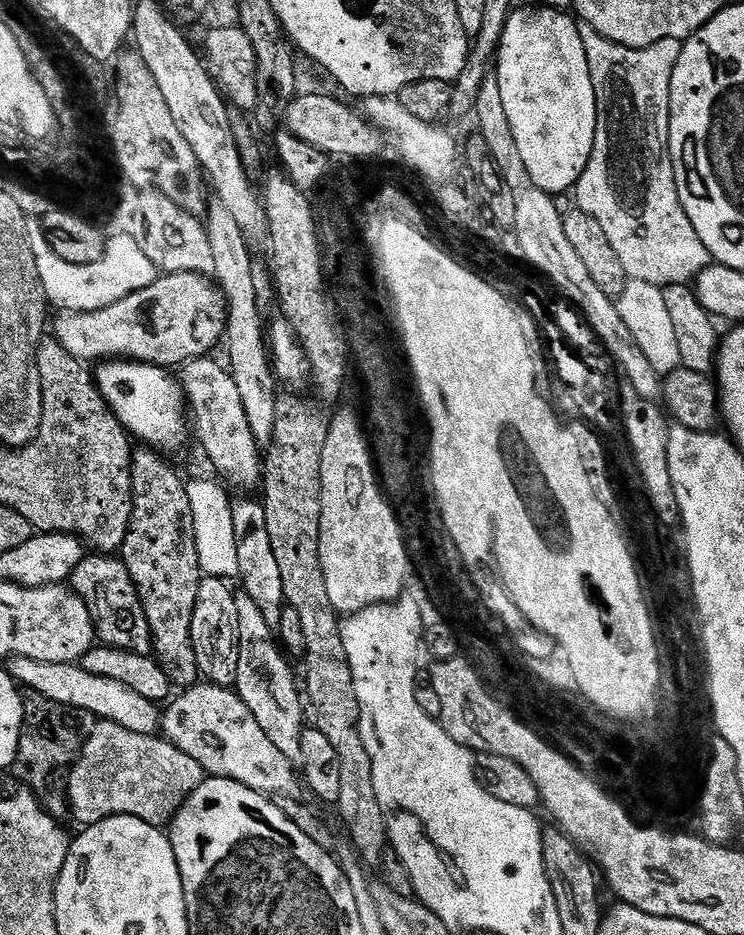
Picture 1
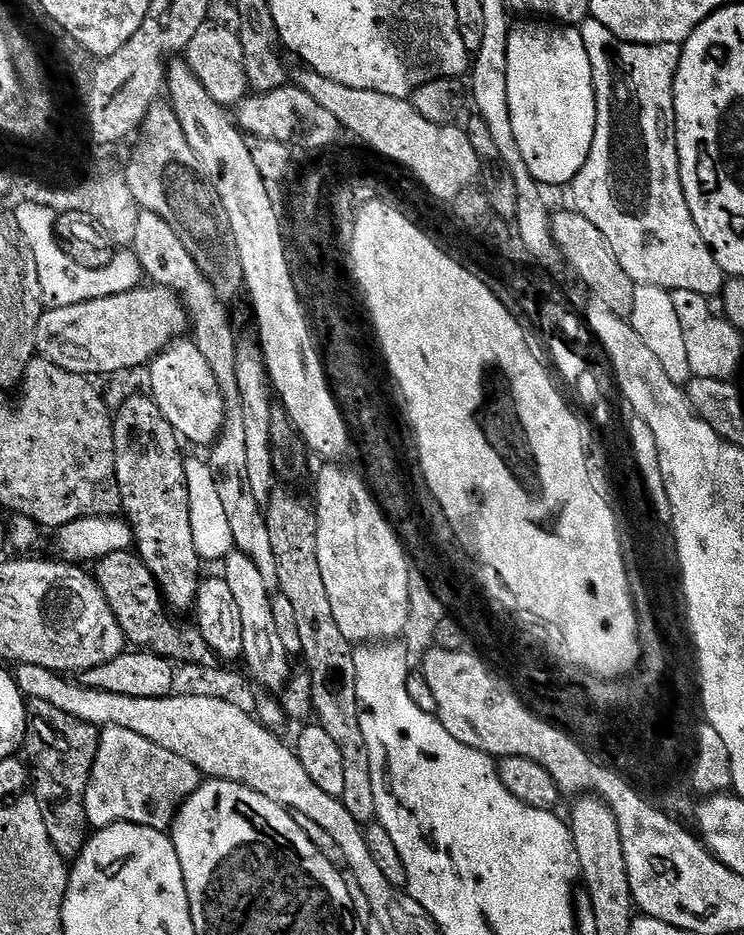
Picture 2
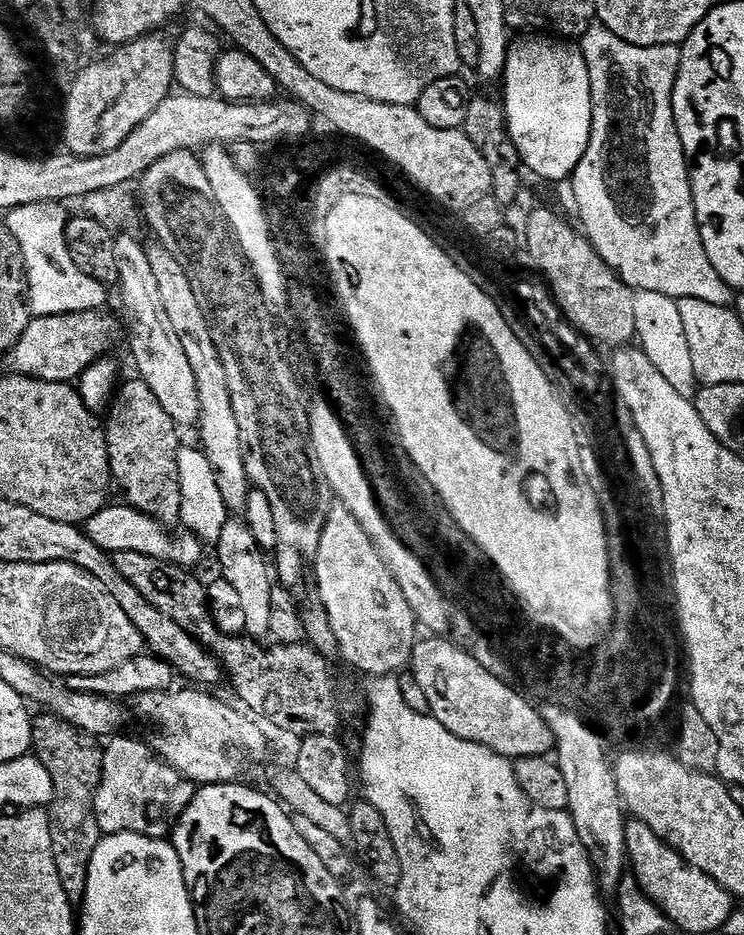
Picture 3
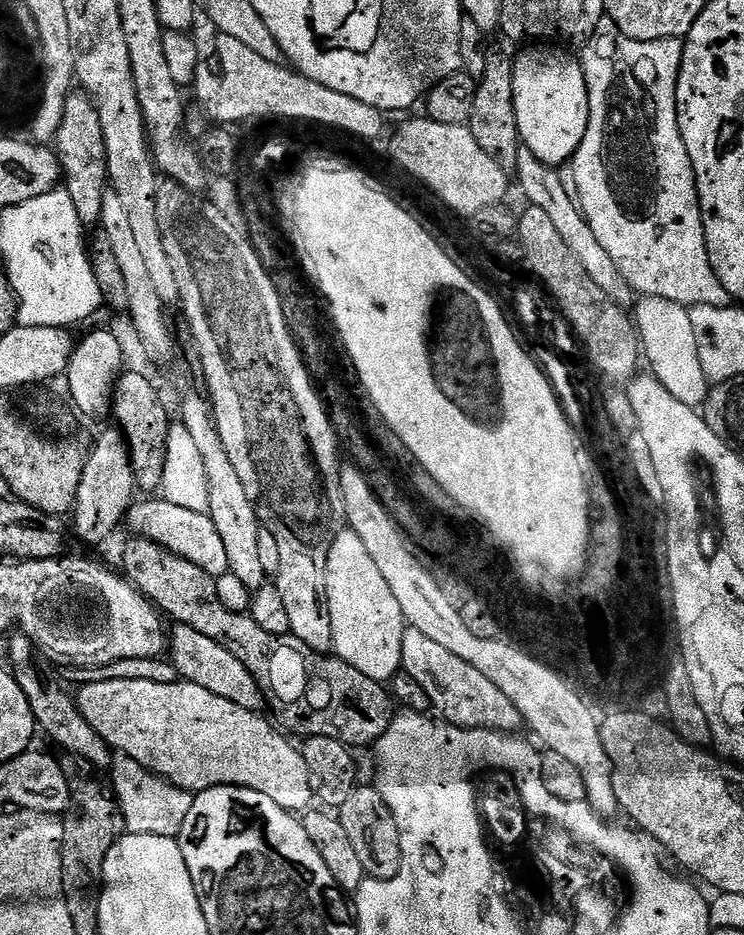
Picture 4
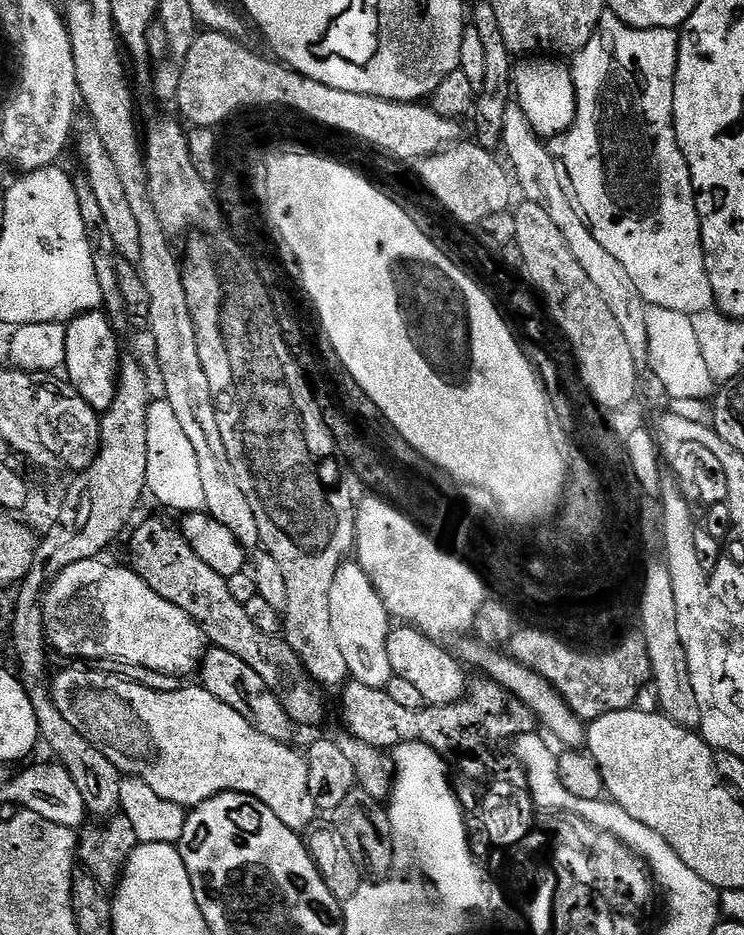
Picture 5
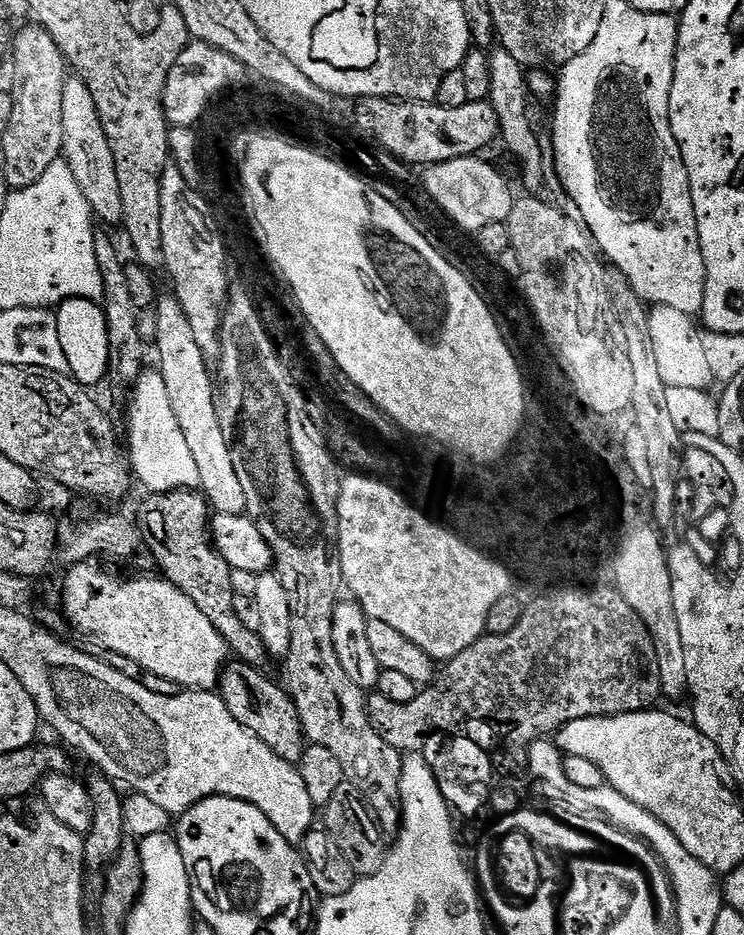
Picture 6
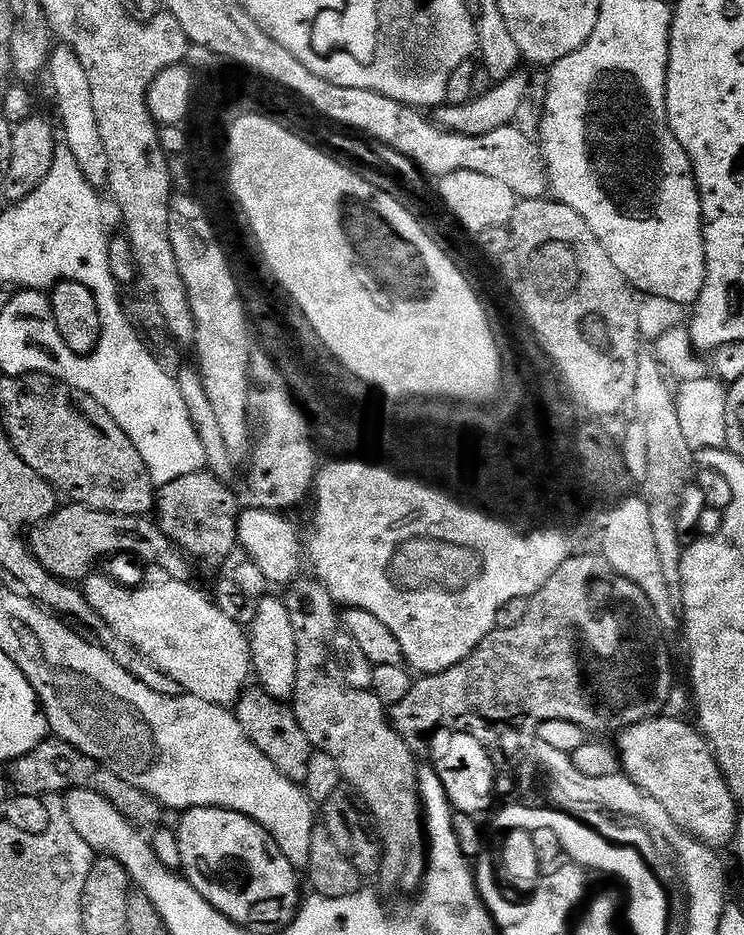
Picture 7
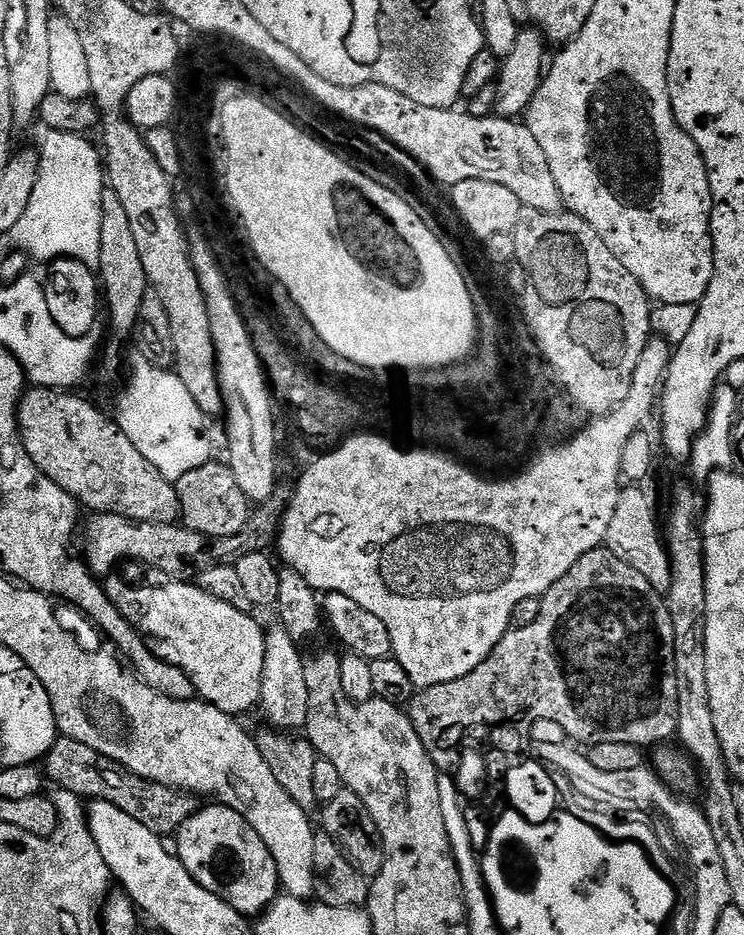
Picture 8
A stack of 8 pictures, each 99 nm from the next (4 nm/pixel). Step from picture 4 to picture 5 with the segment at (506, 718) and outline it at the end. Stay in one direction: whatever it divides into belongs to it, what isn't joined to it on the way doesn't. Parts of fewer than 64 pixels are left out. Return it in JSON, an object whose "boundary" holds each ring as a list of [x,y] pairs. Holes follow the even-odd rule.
{"boundary":[[[396,626],[389,631],[388,649],[392,675],[406,678],[422,694],[422,698],[432,706],[443,706],[453,703],[465,695],[468,681],[463,672],[461,661],[444,649],[443,643],[425,636],[417,628]]]}

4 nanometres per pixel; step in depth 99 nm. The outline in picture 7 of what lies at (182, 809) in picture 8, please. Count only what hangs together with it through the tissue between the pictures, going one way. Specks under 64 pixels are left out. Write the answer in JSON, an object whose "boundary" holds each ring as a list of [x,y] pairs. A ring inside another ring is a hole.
{"boundary":[[[46,738],[30,754],[20,756],[11,761],[12,776],[10,784],[21,796],[51,797],[53,794],[67,793],[69,788],[78,790],[94,790],[94,794],[102,794],[106,802],[110,802],[125,818],[141,830],[152,830],[157,827],[160,820],[162,806],[146,790],[138,790],[138,786],[130,786],[114,770],[99,764],[94,758],[82,754],[74,746],[70,746],[65,740]]]}

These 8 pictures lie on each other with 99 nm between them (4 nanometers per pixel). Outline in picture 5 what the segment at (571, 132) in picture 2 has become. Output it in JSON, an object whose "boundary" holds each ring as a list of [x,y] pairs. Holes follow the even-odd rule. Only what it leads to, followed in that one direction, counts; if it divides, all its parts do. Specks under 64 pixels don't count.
{"boundary":[[[528,58],[525,64],[517,63],[514,68],[514,96],[526,114],[532,129],[542,138],[563,137],[576,121],[576,87],[571,67],[556,58]]]}

